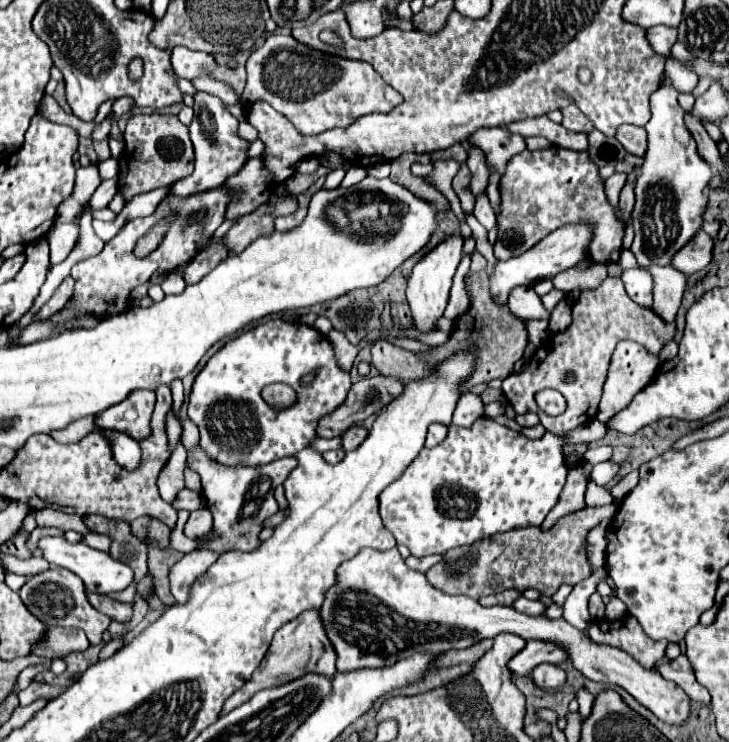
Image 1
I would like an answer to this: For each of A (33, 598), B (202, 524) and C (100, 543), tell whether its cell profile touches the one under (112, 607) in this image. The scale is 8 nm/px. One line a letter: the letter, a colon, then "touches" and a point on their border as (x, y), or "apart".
A: touches (95, 608)
B: apart
C: apart

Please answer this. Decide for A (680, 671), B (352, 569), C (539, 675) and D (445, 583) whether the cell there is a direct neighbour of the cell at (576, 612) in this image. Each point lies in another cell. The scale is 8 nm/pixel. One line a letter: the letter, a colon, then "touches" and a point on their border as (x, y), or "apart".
A: apart
B: touches (572, 625)
C: apart
D: touches (585, 578)

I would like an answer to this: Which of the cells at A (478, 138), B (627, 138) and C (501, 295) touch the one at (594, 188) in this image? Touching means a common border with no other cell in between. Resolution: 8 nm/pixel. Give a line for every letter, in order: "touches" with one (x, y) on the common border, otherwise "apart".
A: touches (508, 162)
B: apart
C: touches (552, 232)

